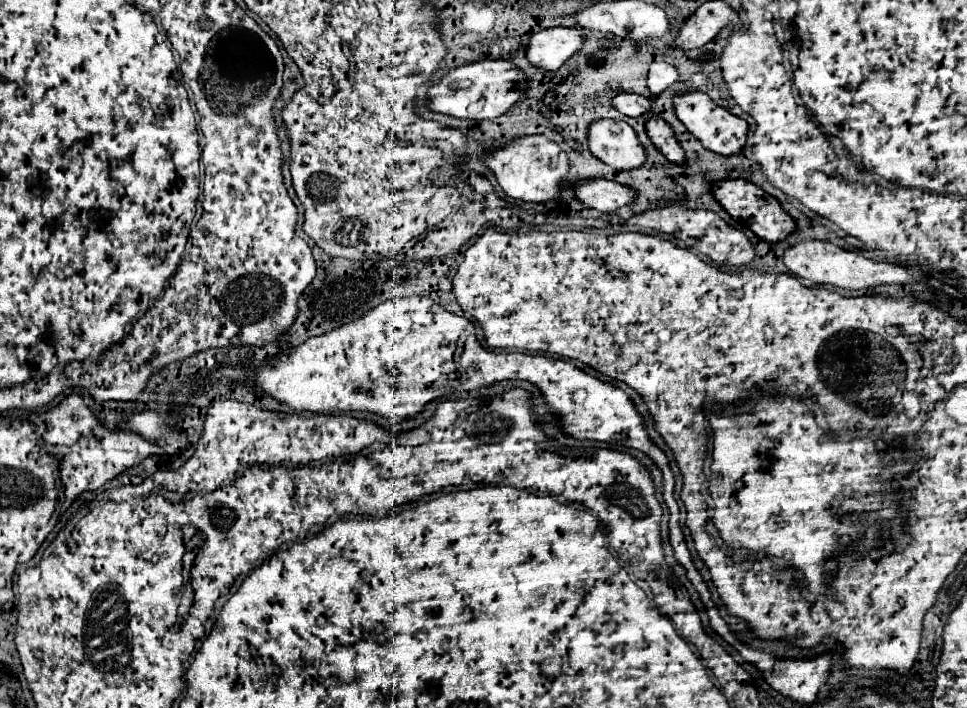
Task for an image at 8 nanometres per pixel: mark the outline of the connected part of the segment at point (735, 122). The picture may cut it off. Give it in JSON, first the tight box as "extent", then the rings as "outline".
{"extent":[674,93,748,157],"outline":[[[688,93],[684,97],[676,97],[674,101],[676,115],[678,119],[686,125],[686,129],[702,141],[702,145],[714,153],[726,155],[726,157],[736,157],[742,155],[742,149],[746,145],[746,135],[748,135],[748,123],[742,117],[732,115],[724,107],[718,107],[708,95],[704,93]]]}

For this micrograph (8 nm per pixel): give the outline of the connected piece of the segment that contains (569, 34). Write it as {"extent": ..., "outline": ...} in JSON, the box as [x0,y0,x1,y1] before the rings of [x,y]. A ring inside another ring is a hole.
{"extent":[528,27,584,71],"outline":[[[550,27],[536,33],[528,47],[528,61],[540,69],[556,71],[584,45],[584,35],[580,27]]]}

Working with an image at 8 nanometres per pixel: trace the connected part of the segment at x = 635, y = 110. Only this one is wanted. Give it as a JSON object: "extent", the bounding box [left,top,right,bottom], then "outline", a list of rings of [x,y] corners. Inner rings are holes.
{"extent":[612,93,650,117],"outline":[[[618,93],[614,99],[612,99],[612,105],[628,115],[628,117],[640,117],[640,115],[646,115],[648,107],[650,107],[650,99],[644,97],[644,95],[636,95],[636,93]]]}

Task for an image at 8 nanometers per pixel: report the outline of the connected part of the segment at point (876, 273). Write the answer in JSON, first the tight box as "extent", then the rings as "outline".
{"extent":[784,241,914,289],"outline":[[[798,241],[784,253],[784,265],[792,275],[812,281],[814,285],[834,285],[840,289],[870,289],[876,285],[906,285],[914,283],[904,267],[892,263],[874,263],[854,251],[840,249],[830,241]]]}

